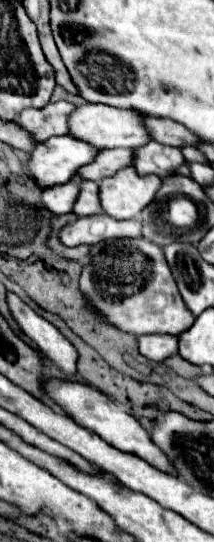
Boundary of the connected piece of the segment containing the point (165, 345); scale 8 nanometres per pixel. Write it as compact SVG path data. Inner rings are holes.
M164 334L138 336L138 350L154 362L164 362L166 358L174 356L176 344L178 344L178 336L164 336Z

